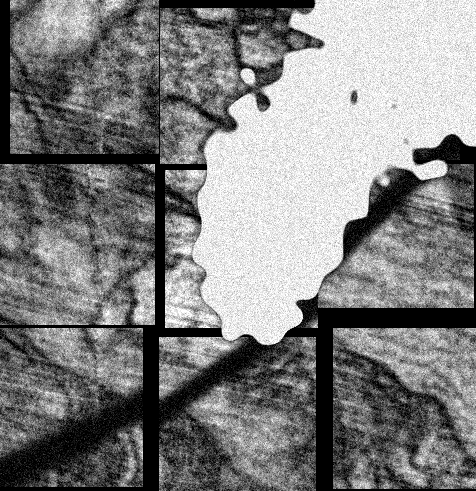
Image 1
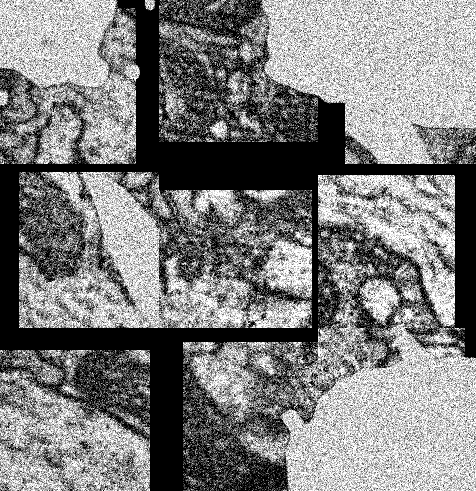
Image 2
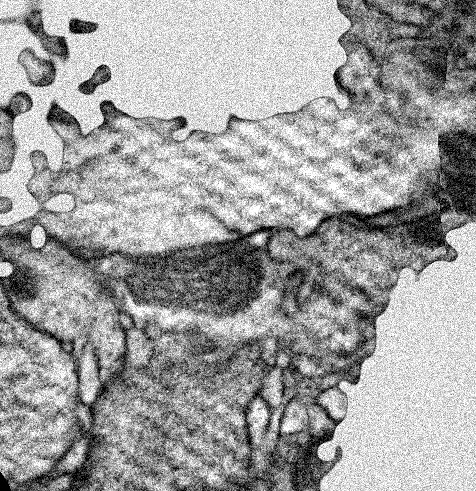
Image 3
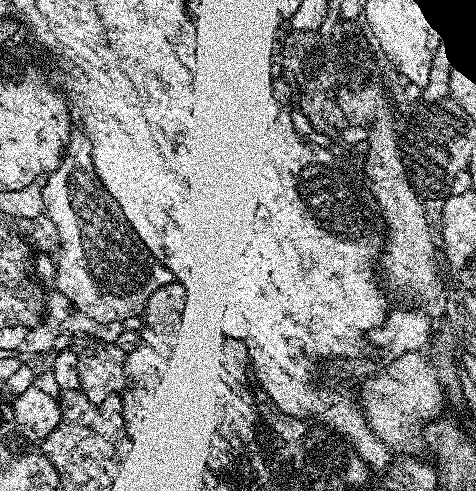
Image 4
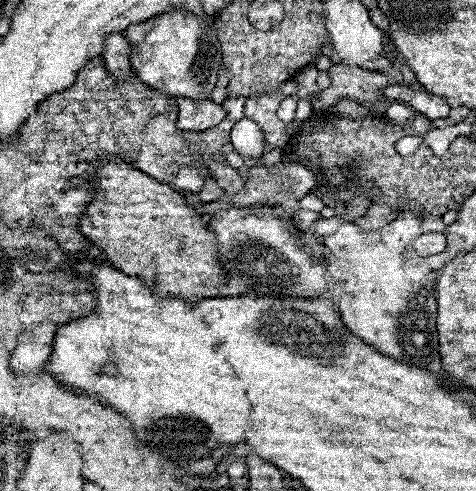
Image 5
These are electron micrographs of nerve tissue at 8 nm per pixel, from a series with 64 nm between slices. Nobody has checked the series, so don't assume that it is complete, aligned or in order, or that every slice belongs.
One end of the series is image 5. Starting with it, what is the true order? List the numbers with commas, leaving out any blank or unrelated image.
5, 1, 4, 3, 2

